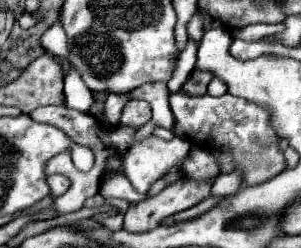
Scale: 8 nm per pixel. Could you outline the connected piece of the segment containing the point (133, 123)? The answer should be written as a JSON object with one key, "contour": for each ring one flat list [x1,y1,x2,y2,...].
{"contour":[[130,98,122,110,120,116,120,124,130,126,130,128,140,128,144,124,148,124,152,120,152,112,150,112,150,104,144,100,136,100]]}

